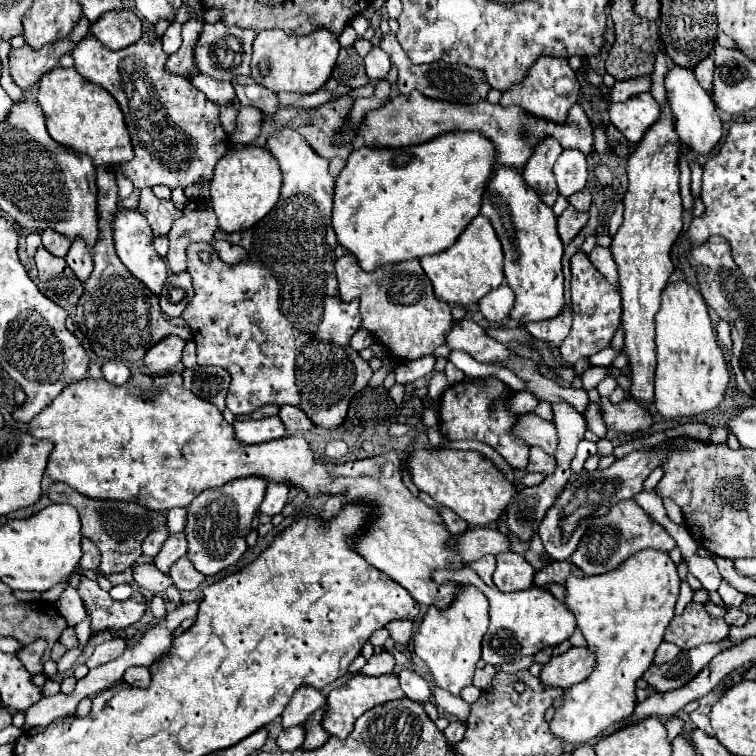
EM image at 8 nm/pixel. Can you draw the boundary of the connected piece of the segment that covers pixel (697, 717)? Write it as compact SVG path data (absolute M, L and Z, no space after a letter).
M700 706L698 710L694 710L694 712L690 714L690 720L694 722L694 726L696 726L696 728L704 730L706 734L712 734L712 728L710 728L710 724L708 724L708 712L710 712L710 708Z

